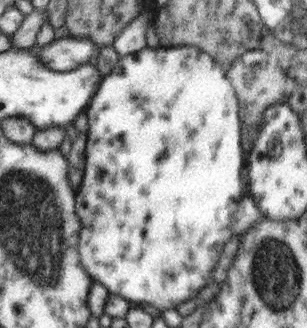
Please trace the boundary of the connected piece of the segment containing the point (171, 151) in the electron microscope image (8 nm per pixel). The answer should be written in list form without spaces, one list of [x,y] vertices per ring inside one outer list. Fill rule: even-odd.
[[[182,45],[179,47],[166,47],[166,48],[151,48],[145,47],[137,52],[120,56],[111,69],[111,72],[107,76],[102,78],[103,86],[98,86],[99,94],[95,95],[95,102],[91,102],[91,106],[85,108],[87,117],[87,132],[86,143],[84,146],[84,167],[83,176],[81,177],[81,184],[77,187],[75,193],[75,206],[79,206],[79,218],[83,218],[83,242],[79,243],[79,254],[83,254],[83,266],[87,266],[87,274],[91,274],[91,278],[95,279],[95,282],[101,284],[106,291],[111,294],[115,294],[124,298],[129,303],[149,304],[153,308],[157,308],[160,312],[164,310],[171,310],[185,302],[185,300],[195,299],[197,292],[201,288],[205,288],[211,280],[213,280],[213,270],[215,270],[215,264],[217,259],[221,256],[221,250],[225,246],[225,242],[231,238],[231,222],[233,222],[233,212],[237,210],[237,200],[241,198],[241,188],[243,188],[243,180],[241,180],[241,168],[243,168],[243,146],[239,144],[239,120],[237,120],[237,100],[235,100],[235,94],[233,94],[233,88],[229,84],[229,80],[225,78],[225,72],[221,70],[221,64],[217,64],[217,60],[213,62],[205,51],[199,50],[198,47],[187,47]]]

